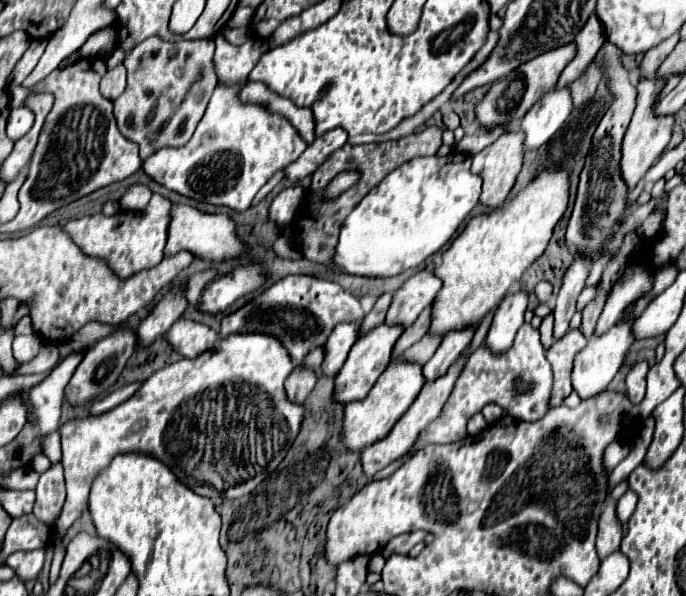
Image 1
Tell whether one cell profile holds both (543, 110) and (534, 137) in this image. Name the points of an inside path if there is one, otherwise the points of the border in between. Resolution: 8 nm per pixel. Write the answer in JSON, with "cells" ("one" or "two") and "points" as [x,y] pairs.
{"cells":"one","points":[[540,124]]}

